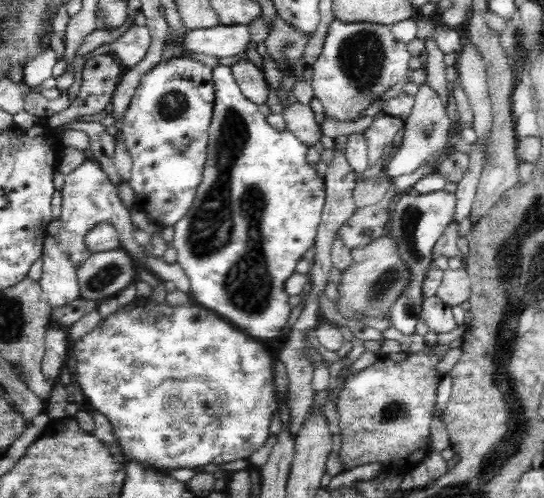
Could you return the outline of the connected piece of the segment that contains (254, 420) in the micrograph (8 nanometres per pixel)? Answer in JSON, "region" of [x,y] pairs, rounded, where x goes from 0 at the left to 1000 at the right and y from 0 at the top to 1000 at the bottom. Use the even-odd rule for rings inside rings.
{"region":[[[250,600],[235,612],[219,616],[208,633],[186,645],[169,667],[147,677],[129,705],[140,713],[143,773],[154,791],[156,815],[173,817],[176,825],[199,839],[208,857],[215,894],[230,920],[256,928],[268,942],[294,944],[307,950],[311,942],[360,940],[382,934],[390,926],[408,936],[419,926],[454,924],[460,910],[482,898],[494,873],[496,837],[511,823],[513,797],[504,775],[504,725],[500,713],[478,693],[478,685],[460,681],[456,673],[426,661],[408,639],[360,610],[353,614],[311,614],[305,606],[290,608],[274,600]]]}

